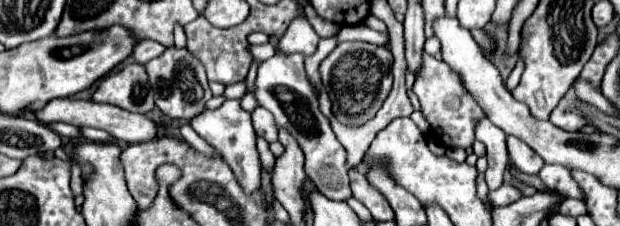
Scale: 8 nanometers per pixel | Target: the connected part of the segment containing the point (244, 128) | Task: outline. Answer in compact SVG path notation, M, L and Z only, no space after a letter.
M225 100L217 110L203 110L199 116L191 118L189 124L203 140L207 140L217 152L223 154L231 170L235 170L239 184L247 192L257 190L261 186L261 162L255 148L255 130L251 124L251 114L241 108L239 100Z

